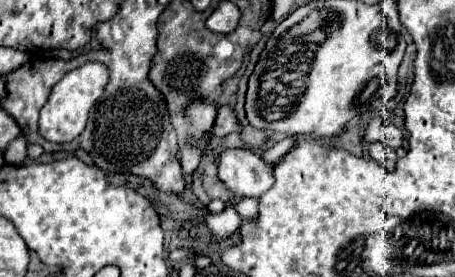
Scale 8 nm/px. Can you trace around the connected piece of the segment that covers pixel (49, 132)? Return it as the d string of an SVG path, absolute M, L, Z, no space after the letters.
M85 63L73 71L69 71L51 91L47 103L40 110L39 135L47 141L55 143L67 143L79 137L85 129L85 123L89 119L89 111L95 105L95 101L101 97L105 85L109 81L109 73L105 65L99 63Z

